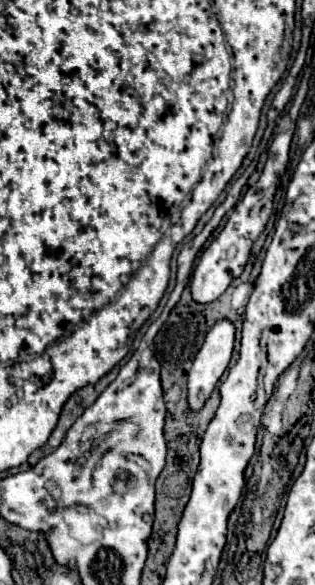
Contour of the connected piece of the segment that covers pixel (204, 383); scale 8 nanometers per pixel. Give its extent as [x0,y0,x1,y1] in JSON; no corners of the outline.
[187,320,235,410]

